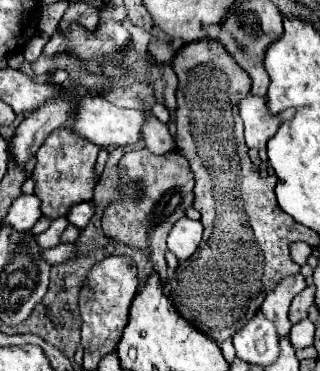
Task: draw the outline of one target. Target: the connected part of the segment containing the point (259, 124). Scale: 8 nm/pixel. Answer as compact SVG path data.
M246 96L240 102L240 116L244 120L246 146L256 150L266 150L266 142L278 132L282 122L294 118L296 110L287 109L282 114L268 112L268 100L260 96Z

